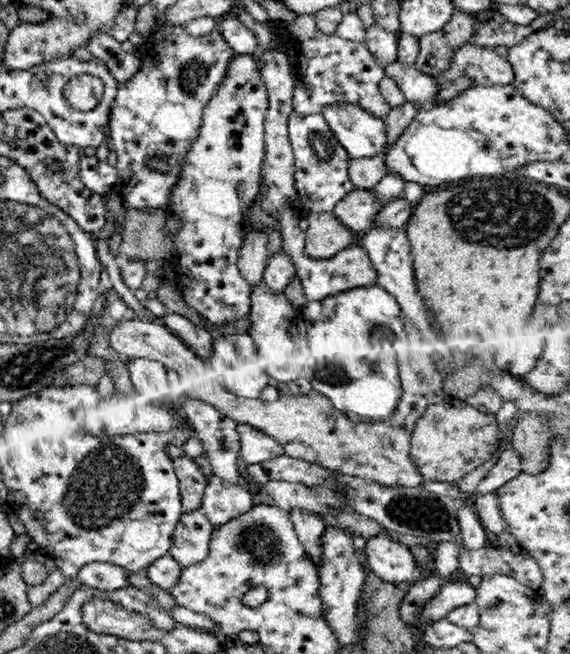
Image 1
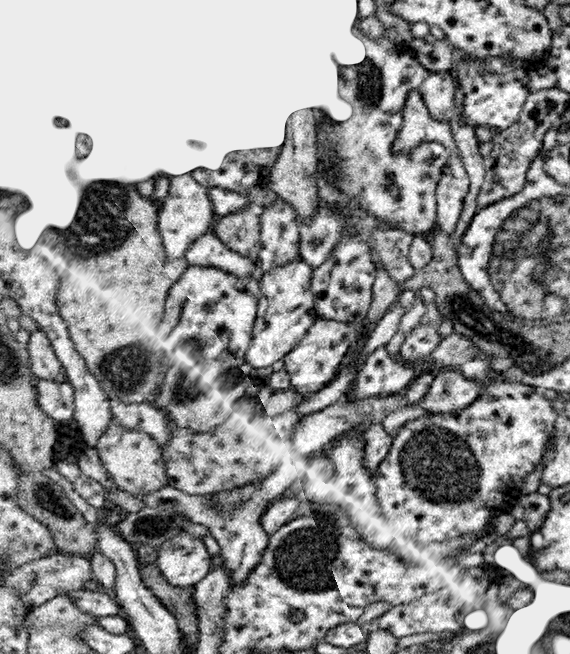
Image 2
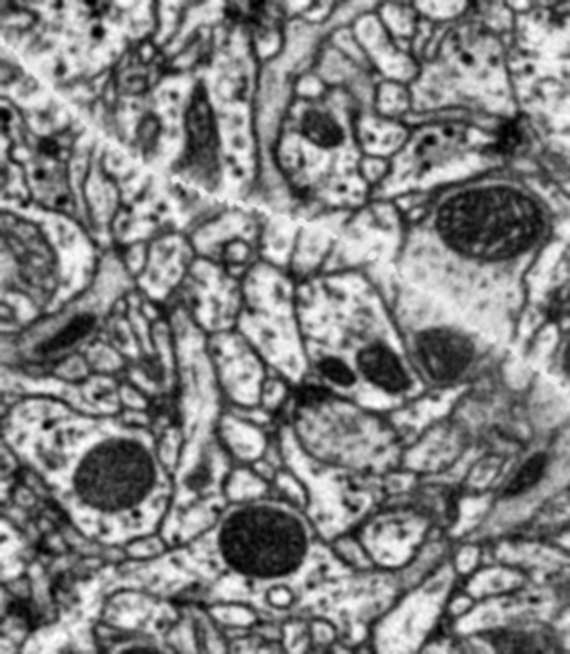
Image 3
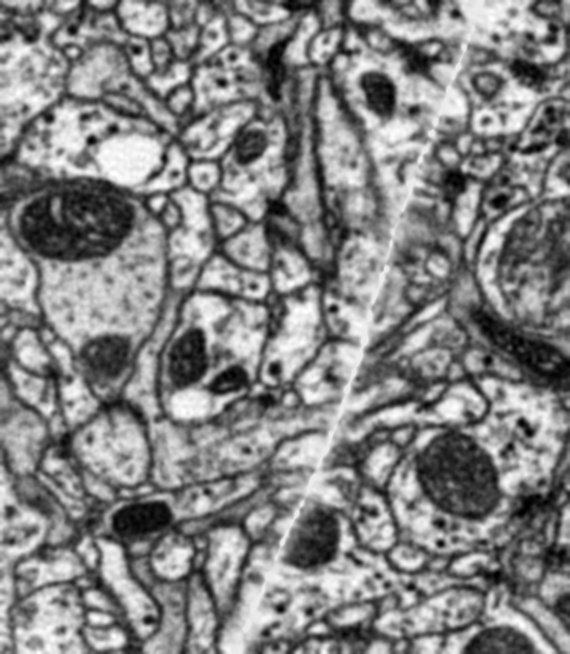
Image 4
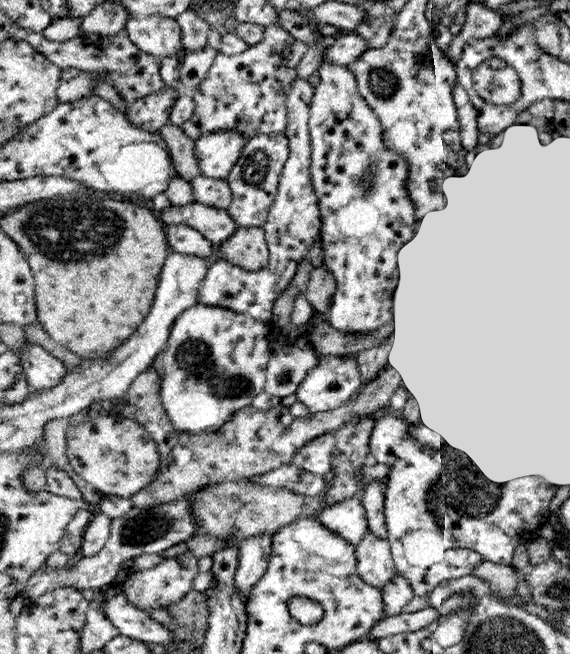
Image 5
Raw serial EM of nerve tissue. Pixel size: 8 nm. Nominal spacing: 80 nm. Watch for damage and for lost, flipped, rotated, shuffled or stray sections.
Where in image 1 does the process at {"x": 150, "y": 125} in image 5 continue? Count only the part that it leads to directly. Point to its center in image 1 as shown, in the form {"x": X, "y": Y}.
{"x": 414, "y": 88}

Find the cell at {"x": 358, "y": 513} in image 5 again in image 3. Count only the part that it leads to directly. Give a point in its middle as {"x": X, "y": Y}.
{"x": 241, "y": 485}

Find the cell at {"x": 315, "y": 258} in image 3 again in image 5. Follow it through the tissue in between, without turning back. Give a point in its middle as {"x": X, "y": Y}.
{"x": 249, "y": 249}

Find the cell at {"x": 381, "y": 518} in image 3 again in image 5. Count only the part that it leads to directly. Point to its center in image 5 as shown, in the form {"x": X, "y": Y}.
{"x": 161, "y": 588}

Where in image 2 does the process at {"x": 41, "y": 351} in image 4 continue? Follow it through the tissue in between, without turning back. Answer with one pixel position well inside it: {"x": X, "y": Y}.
{"x": 47, "y": 364}

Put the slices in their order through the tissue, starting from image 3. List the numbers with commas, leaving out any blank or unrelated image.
3, 2, 4, 1, 5

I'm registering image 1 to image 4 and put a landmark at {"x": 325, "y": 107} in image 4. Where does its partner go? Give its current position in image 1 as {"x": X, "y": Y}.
{"x": 247, "y": 100}

